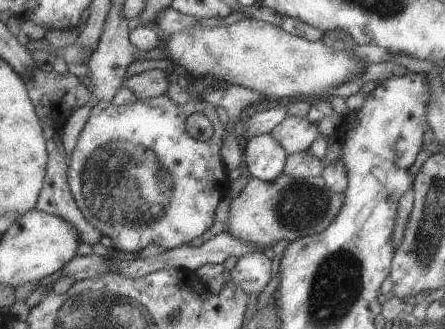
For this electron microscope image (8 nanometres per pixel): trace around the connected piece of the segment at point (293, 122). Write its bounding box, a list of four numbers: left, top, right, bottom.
[270,116,321,156]

